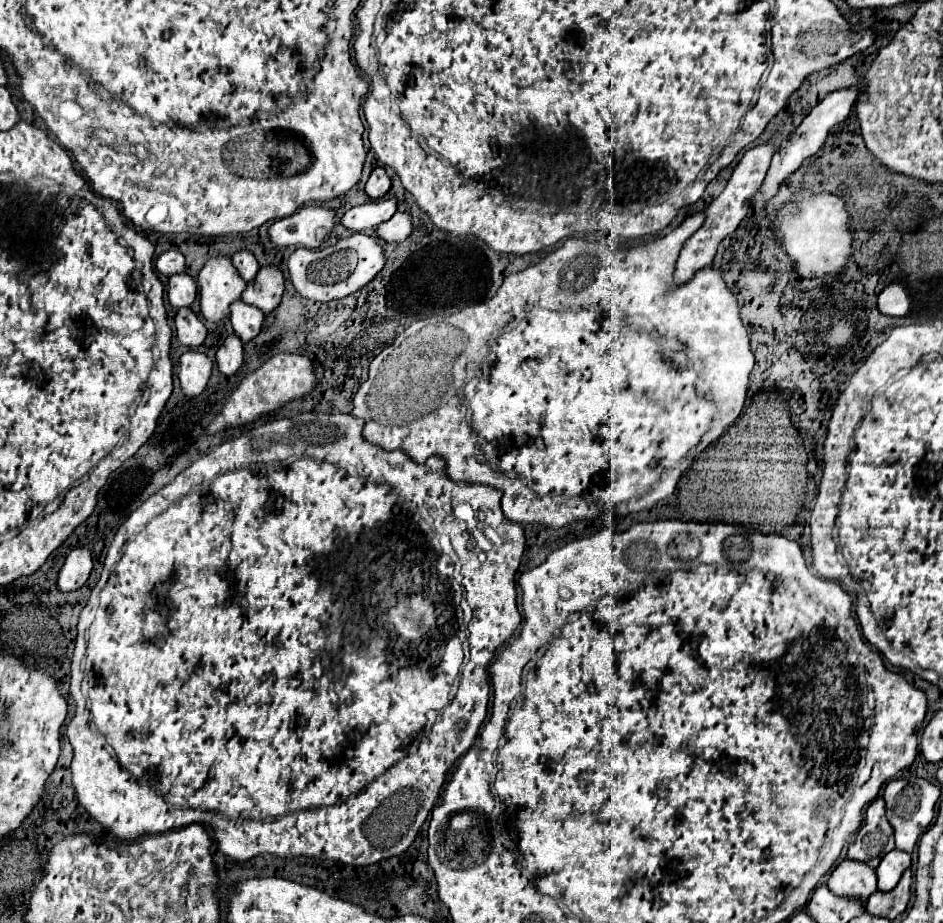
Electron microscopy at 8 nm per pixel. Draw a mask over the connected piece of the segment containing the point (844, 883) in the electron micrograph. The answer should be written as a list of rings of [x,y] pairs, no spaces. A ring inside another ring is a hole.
[[[841,860],[837,868],[831,872],[827,886],[839,896],[859,896],[863,900],[869,898],[873,890],[877,890],[877,874],[865,862]]]

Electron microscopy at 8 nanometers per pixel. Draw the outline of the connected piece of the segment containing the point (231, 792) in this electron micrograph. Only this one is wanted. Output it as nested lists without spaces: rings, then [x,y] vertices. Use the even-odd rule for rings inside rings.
[[[303,412],[303,414],[295,416],[295,418],[283,418],[283,420],[273,420],[273,422],[255,426],[255,428],[243,432],[239,438],[229,440],[229,442],[217,446],[213,452],[209,452],[207,456],[203,456],[203,458],[199,458],[197,462],[193,462],[193,464],[191,464],[187,470],[183,470],[171,484],[167,484],[167,486],[161,488],[157,494],[153,494],[147,502],[143,502],[143,504],[125,520],[125,524],[119,526],[113,544],[106,550],[104,567],[100,579],[92,589],[89,600],[79,616],[80,619],[77,624],[77,636],[71,663],[71,696],[73,696],[75,702],[77,702],[77,712],[75,712],[73,720],[67,724],[67,730],[65,730],[69,742],[71,742],[73,750],[75,750],[75,756],[73,756],[73,762],[71,762],[71,784],[73,784],[73,788],[75,788],[77,800],[79,800],[79,804],[91,814],[93,820],[97,820],[101,826],[105,826],[107,830],[111,830],[117,838],[121,838],[121,840],[135,840],[135,838],[139,838],[139,836],[163,834],[163,832],[177,830],[177,828],[183,828],[183,826],[193,824],[193,822],[199,822],[199,824],[209,824],[209,826],[213,828],[213,834],[215,834],[219,852],[223,852],[225,856],[235,858],[235,860],[239,860],[239,862],[245,862],[245,860],[249,860],[249,858],[253,858],[253,856],[259,856],[259,854],[275,854],[275,856],[283,856],[283,858],[291,858],[291,856],[327,858],[327,860],[339,860],[339,862],[355,864],[355,866],[377,864],[377,862],[387,860],[387,858],[391,858],[391,856],[403,854],[403,852],[413,844],[413,840],[415,840],[419,828],[423,826],[423,822],[427,820],[427,816],[431,814],[431,810],[437,806],[437,800],[439,800],[439,796],[441,796],[441,788],[443,788],[443,784],[445,784],[447,772],[453,768],[453,764],[457,762],[457,758],[461,758],[461,756],[471,748],[471,744],[475,742],[477,732],[479,732],[479,726],[483,724],[483,720],[485,720],[485,716],[487,716],[487,704],[489,704],[489,692],[491,692],[491,684],[489,684],[489,666],[491,666],[491,662],[495,660],[497,648],[499,648],[501,644],[505,644],[505,642],[515,634],[517,626],[521,624],[521,614],[519,614],[517,602],[515,602],[515,598],[517,598],[517,594],[515,594],[515,572],[517,572],[517,568],[519,568],[519,564],[521,564],[521,556],[523,556],[523,550],[525,550],[523,528],[521,528],[519,524],[511,524],[511,522],[507,522],[507,520],[503,522],[503,512],[501,512],[501,506],[499,506],[501,492],[497,492],[497,490],[493,490],[493,488],[489,488],[489,486],[481,486],[481,484],[477,486],[477,484],[459,484],[459,482],[451,482],[449,478],[445,478],[443,462],[437,460],[437,458],[429,458],[423,466],[417,466],[415,462],[411,462],[409,458],[405,458],[405,456],[403,456],[401,452],[397,452],[397,450],[385,452],[385,450],[381,450],[381,448],[377,448],[377,446],[369,446],[369,444],[361,438],[361,426],[363,426],[363,422],[361,422],[359,418],[349,416],[349,414],[317,414],[317,412]],[[461,608],[464,610],[471,609],[471,612],[473,612],[473,620],[469,622],[467,628],[465,628],[465,622],[463,622],[463,610],[461,610]],[[333,652],[335,652],[335,654],[337,654],[337,652],[357,652],[357,660],[355,660],[355,662],[349,662],[349,664],[347,664],[347,662],[343,664],[343,660],[341,660],[341,664],[339,664],[339,668],[337,668],[337,664],[331,664]],[[83,672],[85,672],[85,678],[87,678],[87,682],[89,682],[91,718],[93,718],[93,722],[95,722],[97,728],[93,726],[93,722],[89,722],[89,710],[85,710],[85,698],[81,696]],[[97,730],[99,730],[101,734],[105,734],[107,742],[115,748],[117,758],[113,756],[113,752],[111,752],[111,748],[107,746],[105,738],[103,738],[101,734],[97,734]],[[117,760],[119,760],[133,776],[143,778],[145,782],[149,782],[149,786],[137,782]]]

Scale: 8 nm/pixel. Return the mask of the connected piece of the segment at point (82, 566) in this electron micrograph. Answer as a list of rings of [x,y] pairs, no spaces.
[[[75,548],[67,558],[63,568],[59,570],[59,578],[57,578],[57,588],[61,592],[71,592],[81,588],[87,578],[89,572],[93,568],[93,560],[91,560],[91,552],[85,548]]]

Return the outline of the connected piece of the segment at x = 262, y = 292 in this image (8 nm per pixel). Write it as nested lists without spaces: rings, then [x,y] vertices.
[[[265,264],[257,272],[257,276],[251,282],[247,282],[241,300],[245,304],[257,306],[259,310],[263,310],[263,314],[269,314],[281,302],[283,282],[285,282],[283,272],[275,264]]]

